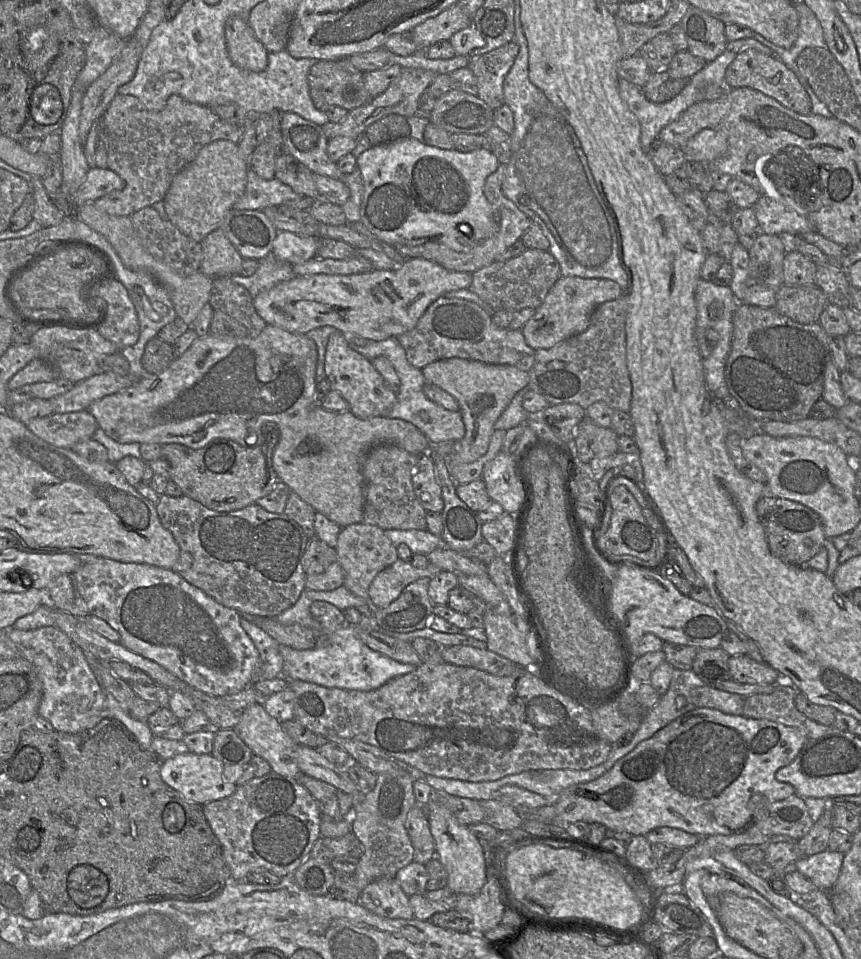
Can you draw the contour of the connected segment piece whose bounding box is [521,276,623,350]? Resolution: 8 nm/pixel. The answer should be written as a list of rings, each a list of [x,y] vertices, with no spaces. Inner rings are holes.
[[[560,277],[549,290],[535,315],[523,326],[526,343],[534,350],[550,349],[560,342],[584,332],[590,325],[593,310],[600,304],[619,298],[623,290],[606,278]]]

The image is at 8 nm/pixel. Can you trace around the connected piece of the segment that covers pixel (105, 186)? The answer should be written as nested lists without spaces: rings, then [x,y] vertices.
[[[91,168],[72,195],[72,211],[86,202],[95,202],[102,196],[124,189],[125,181],[110,169]]]

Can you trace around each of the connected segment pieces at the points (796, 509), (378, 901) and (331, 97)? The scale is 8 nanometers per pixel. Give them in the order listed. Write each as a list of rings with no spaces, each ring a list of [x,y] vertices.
[[[764,494],[757,501],[755,509],[764,527],[769,550],[778,559],[806,566],[806,562],[824,546],[826,536],[823,521],[811,508],[793,500]]]
[[[380,878],[368,884],[361,891],[358,903],[381,917],[390,919],[414,918],[409,897],[395,878]]]
[[[349,58],[319,60],[310,68],[307,80],[311,99],[323,112],[333,106],[350,111],[371,100],[364,72],[357,69]]]

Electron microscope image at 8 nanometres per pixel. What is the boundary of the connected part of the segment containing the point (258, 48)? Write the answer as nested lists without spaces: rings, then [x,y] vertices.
[[[231,16],[225,22],[225,39],[228,56],[237,67],[260,72],[268,64],[268,51],[257,39],[247,19]]]

